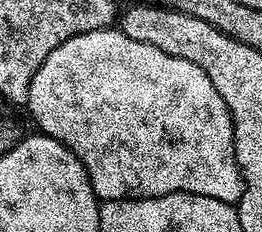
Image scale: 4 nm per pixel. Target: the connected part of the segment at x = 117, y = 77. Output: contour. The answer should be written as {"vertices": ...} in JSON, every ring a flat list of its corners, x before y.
{"vertices":[[117,27,92,30,88,34,68,38,68,42,56,46,56,50,52,50,52,54,44,58,40,70,36,70,32,78,32,86,28,90,25,107,30,108,30,116,38,123,37,131,41,135,50,136,56,142,60,142,82,163,94,195,99,201,143,200,173,192,191,192,204,194,208,198,220,198,220,202,237,205,238,199,242,196,242,171,238,168,234,153,234,123,224,98,220,98,216,86,212,86,212,78,208,78,208,74,204,74,200,66,192,62,184,62,184,58,164,54,164,50,148,42,136,42,136,38,128,38,128,34,124,34]]}

